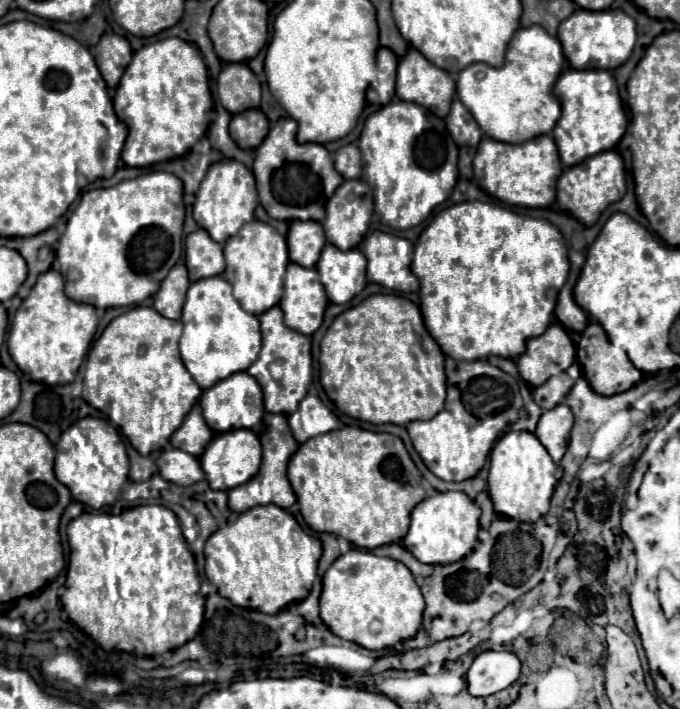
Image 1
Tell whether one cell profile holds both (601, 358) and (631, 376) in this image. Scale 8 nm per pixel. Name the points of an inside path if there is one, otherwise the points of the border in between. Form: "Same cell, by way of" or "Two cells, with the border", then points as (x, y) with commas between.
Same cell, by way of (600, 366)

